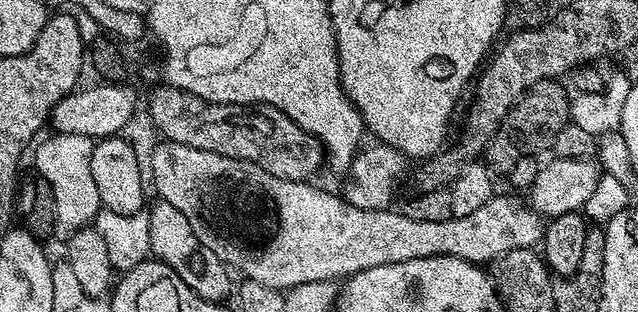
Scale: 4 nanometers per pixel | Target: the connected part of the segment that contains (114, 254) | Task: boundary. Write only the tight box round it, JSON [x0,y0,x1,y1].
[35,134,150,274]

